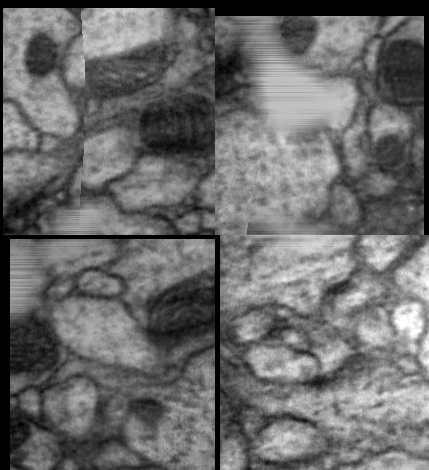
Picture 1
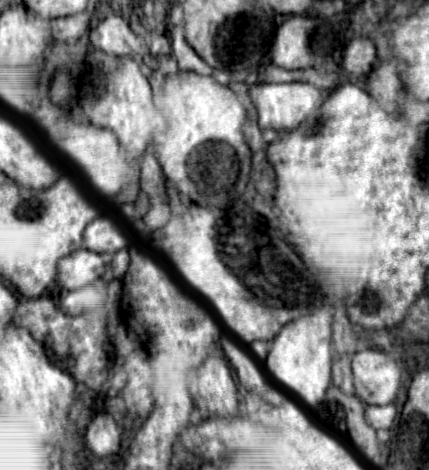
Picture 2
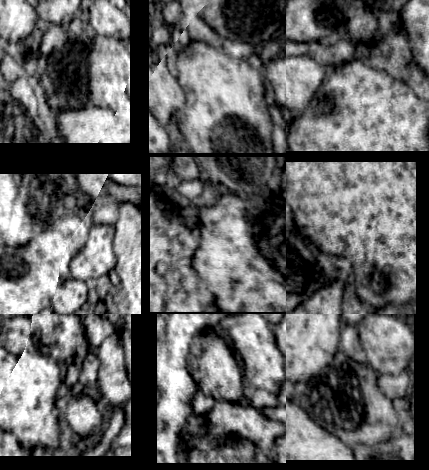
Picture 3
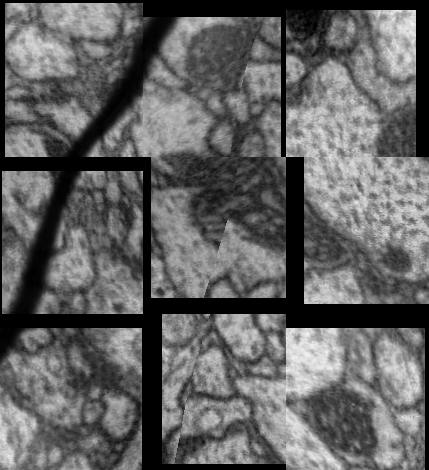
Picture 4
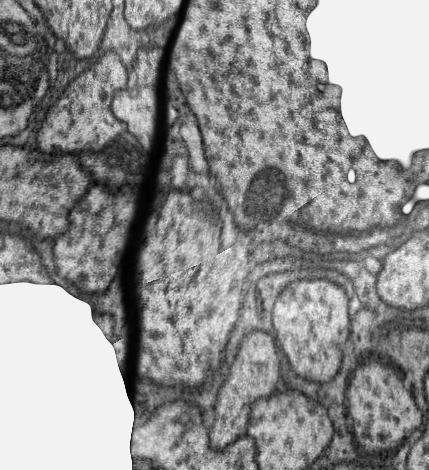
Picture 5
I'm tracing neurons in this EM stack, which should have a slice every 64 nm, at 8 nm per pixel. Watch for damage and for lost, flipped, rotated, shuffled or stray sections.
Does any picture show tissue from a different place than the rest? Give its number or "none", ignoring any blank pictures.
5

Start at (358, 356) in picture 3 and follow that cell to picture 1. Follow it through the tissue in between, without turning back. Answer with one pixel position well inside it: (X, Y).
(76, 366)

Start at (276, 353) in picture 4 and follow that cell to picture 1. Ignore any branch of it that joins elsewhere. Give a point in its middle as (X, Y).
(61, 288)

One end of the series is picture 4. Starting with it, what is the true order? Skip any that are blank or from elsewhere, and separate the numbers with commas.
4, 2, 3, 1

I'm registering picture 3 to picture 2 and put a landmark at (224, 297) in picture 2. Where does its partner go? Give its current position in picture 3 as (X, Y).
(252, 272)

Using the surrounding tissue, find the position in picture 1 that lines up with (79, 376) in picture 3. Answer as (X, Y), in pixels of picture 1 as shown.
(290, 329)

